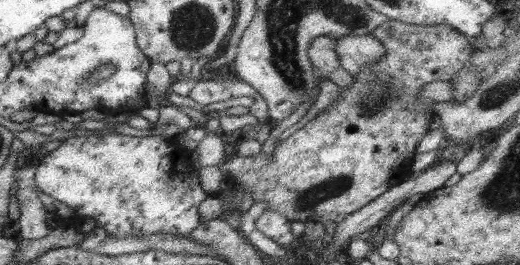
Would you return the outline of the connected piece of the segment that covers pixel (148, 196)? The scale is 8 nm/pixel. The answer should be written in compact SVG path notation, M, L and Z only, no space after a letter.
M102 132L101 135L67 138L56 150L49 152L43 157L43 161L36 169L35 181L39 190L48 196L52 196L54 200L58 200L58 202L69 206L73 210L74 215L80 214L82 221L92 218L96 222L96 227L103 228L105 233L113 234L118 239L128 238L129 236L158 234L159 232L188 234L194 231L195 228L198 228L198 225L202 222L202 217L198 214L198 205L200 202L204 202L206 197L209 196L209 193L201 187L200 168L191 164L191 158L191 152L182 148L178 142L167 141L160 135L135 137L126 136L125 134L103 134Z

